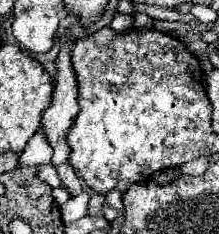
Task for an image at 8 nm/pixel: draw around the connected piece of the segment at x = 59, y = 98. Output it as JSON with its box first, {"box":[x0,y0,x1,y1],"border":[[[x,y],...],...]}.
{"box":[41,36,79,166],"border":[[[61,36],[61,40],[63,40],[63,46],[55,60],[57,78],[55,78],[53,102],[43,112],[43,120],[41,120],[41,128],[43,128],[51,148],[55,150],[53,166],[59,166],[61,162],[65,162],[69,158],[69,144],[67,144],[65,136],[79,114],[77,76],[75,76],[73,62],[71,62],[73,42],[65,36]]]}

